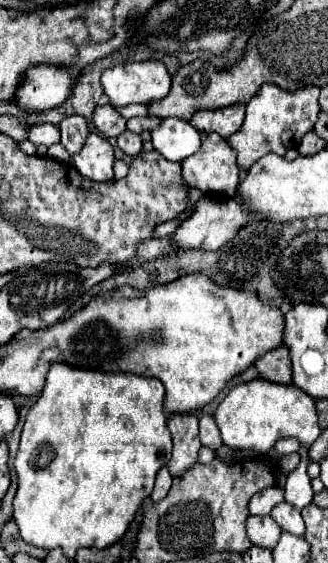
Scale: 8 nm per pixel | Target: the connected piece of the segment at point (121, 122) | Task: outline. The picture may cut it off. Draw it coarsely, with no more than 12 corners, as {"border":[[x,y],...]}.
{"border":[[109,105],[97,107],[91,117],[97,133],[119,137],[125,117]]}

